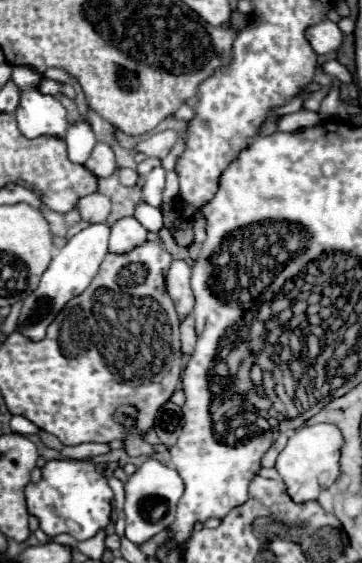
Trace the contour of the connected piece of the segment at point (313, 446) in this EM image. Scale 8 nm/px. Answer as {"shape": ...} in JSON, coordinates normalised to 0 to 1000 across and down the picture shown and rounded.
{"shape":[[[881,751],[881,755],[843,755],[815,766],[815,773],[793,783],[787,798],[765,812],[760,833],[771,837],[776,851],[793,861],[793,876],[809,890],[843,893],[876,886],[881,876],[925,858],[936,847],[936,815],[948,798],[948,769],[920,751]]]}

